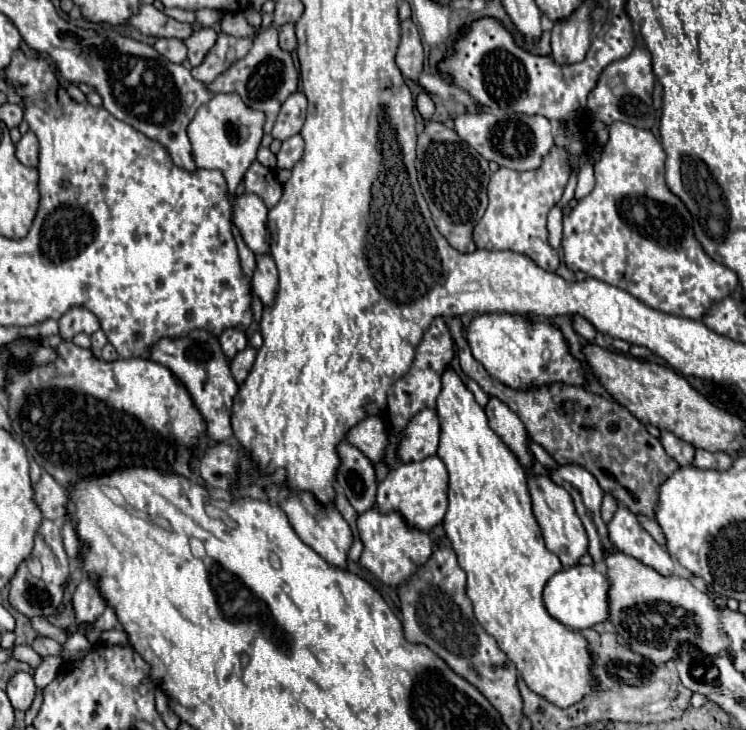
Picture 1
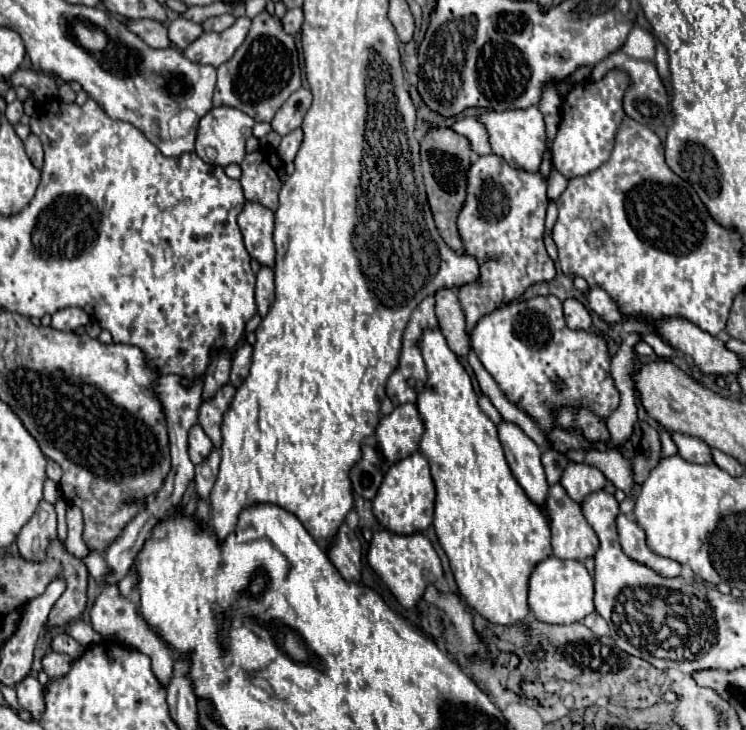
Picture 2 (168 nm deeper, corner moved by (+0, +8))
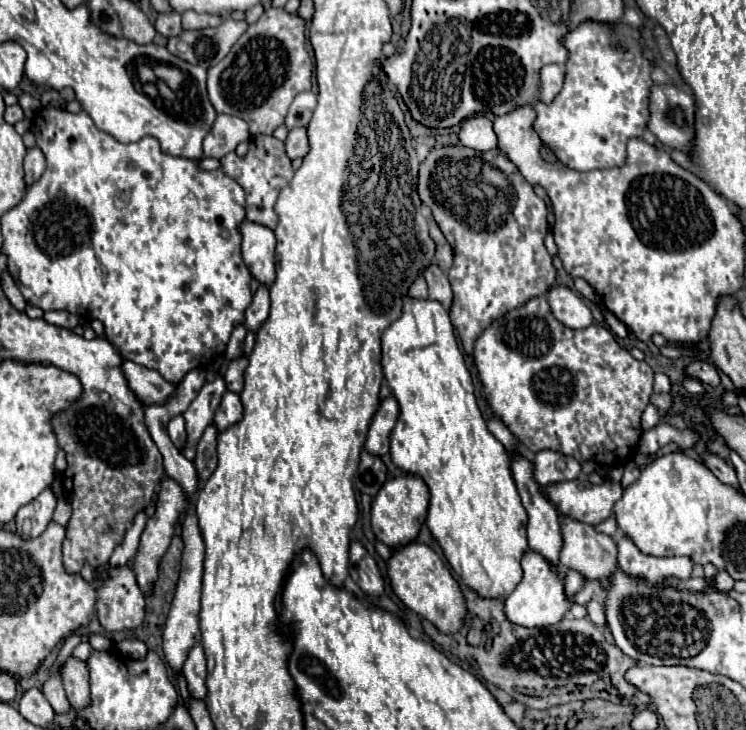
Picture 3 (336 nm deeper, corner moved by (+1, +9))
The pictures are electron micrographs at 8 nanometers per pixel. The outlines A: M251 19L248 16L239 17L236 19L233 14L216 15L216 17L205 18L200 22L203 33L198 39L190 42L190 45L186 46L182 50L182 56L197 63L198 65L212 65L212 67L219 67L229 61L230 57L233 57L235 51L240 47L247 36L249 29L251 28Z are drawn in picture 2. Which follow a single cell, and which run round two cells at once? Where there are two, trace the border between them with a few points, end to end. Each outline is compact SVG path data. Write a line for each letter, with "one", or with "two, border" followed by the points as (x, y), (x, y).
A: two, border (236, 20), (227, 28), (218, 32), (204, 32)

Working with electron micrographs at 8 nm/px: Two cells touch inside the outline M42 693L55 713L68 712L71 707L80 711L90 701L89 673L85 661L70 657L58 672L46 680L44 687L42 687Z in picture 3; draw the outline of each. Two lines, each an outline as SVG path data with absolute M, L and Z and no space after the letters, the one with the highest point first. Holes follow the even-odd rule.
M70 657L60 669L71 707L81 710L90 701L89 673L85 661Z
M60 670L46 680L44 687L42 687L42 693L50 703L50 706L52 706L52 709L55 710L55 713L63 713L70 710L71 704L65 692Z

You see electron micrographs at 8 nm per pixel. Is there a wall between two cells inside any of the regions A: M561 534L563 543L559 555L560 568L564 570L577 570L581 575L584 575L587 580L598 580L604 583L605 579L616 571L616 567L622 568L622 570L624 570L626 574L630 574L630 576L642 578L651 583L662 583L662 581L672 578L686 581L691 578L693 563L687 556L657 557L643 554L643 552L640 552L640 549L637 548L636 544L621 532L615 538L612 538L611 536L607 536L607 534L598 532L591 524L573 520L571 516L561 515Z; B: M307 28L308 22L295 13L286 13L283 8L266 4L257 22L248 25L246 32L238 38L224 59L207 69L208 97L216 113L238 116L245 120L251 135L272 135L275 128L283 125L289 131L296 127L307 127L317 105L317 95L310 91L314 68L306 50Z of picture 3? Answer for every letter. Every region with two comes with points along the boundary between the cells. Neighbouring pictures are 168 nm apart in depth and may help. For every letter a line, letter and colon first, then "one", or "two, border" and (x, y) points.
A: two, border (614, 538), (616, 560), (619, 566)
B: two, border (309, 91), (300, 91), (293, 98), (287, 107), (283, 124)

